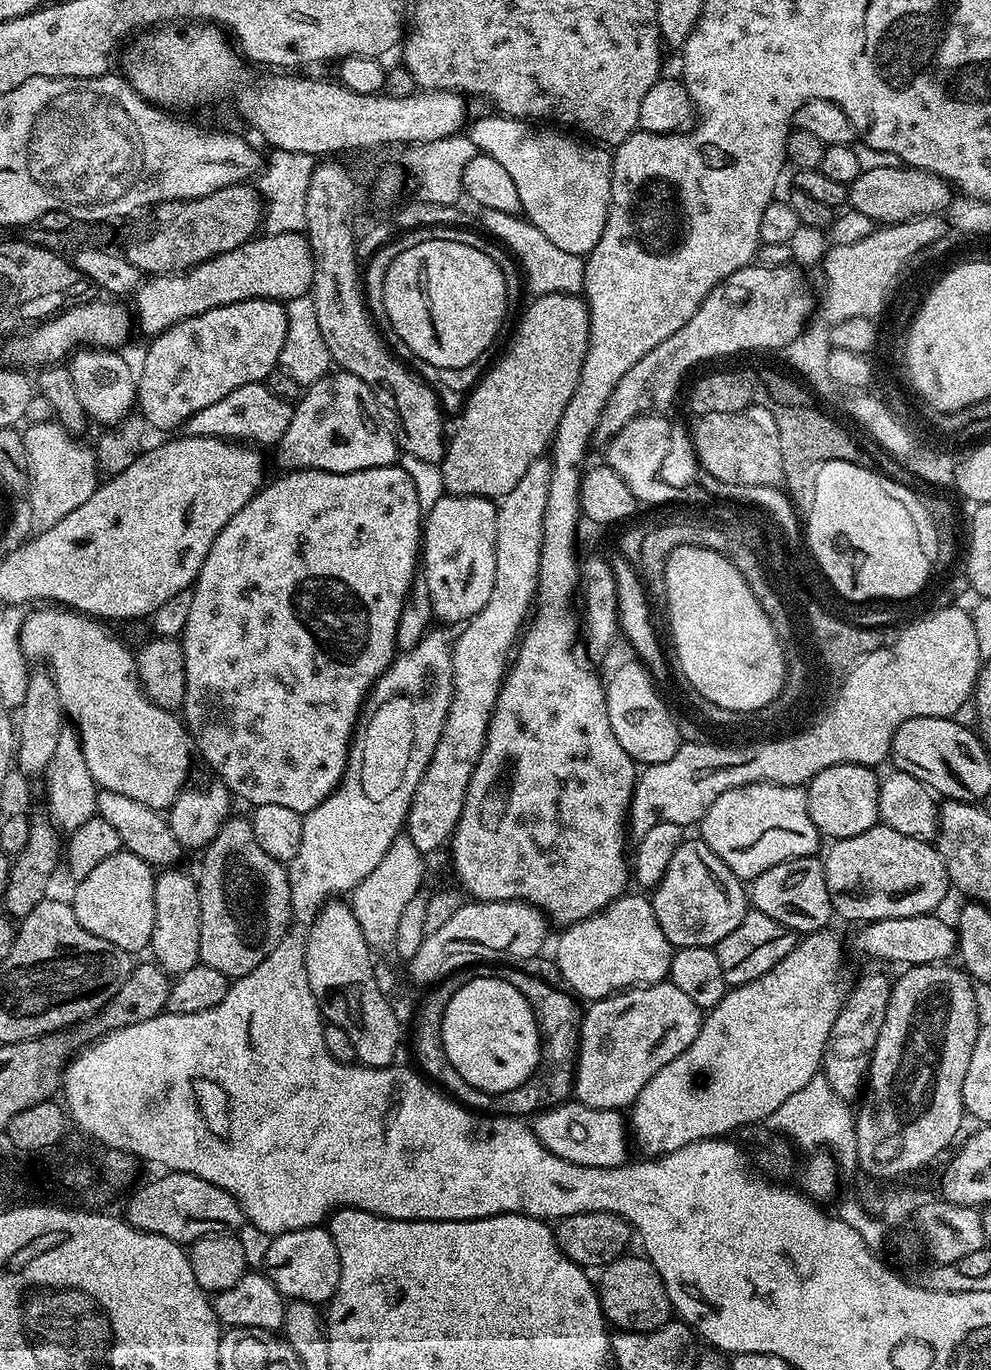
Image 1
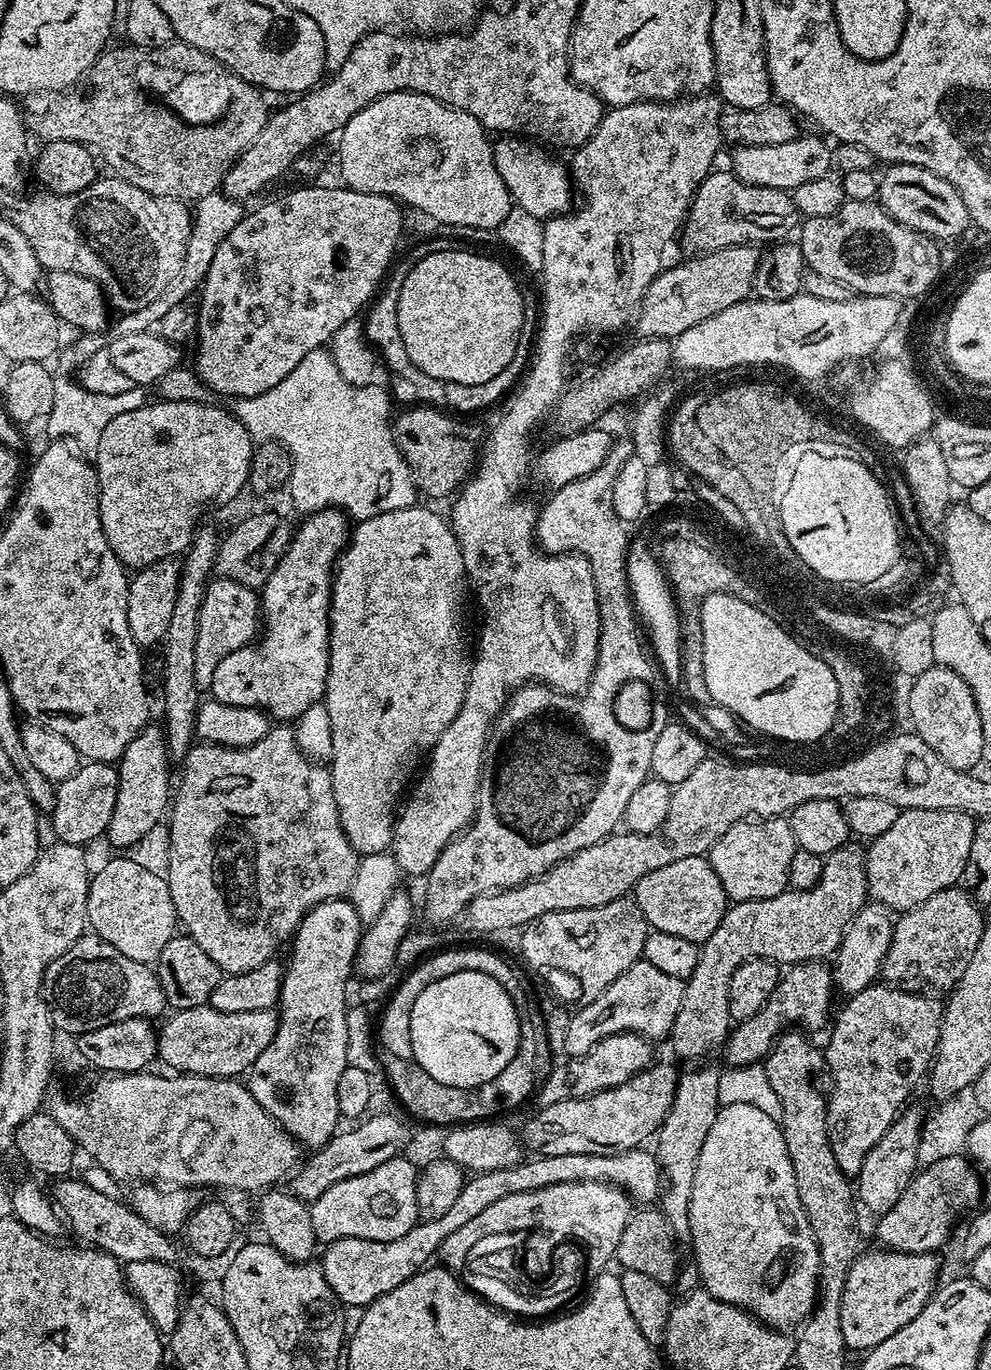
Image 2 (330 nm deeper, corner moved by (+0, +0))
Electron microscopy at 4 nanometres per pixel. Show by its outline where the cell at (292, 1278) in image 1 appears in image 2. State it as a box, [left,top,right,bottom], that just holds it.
[319,1151,662,1308]

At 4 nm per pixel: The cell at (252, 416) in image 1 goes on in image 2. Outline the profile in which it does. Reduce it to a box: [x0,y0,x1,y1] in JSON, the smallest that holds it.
[94,399,254,570]

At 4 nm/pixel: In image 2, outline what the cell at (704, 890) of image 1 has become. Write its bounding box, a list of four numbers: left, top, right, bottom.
[634,856,730,945]

